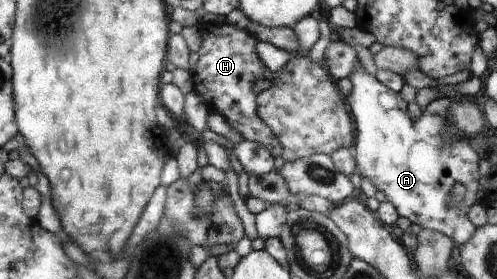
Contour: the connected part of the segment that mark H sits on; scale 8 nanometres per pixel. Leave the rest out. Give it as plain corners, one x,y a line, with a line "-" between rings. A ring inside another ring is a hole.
224,22
221,25
200,25
202,45
196,70
192,72
193,91
207,104
207,109
224,118
224,122
242,136
244,140
257,142
270,150
273,157
281,156
283,146
279,138
256,114
256,94
252,90
254,80
264,78
260,58
256,56
256,40
246,29

